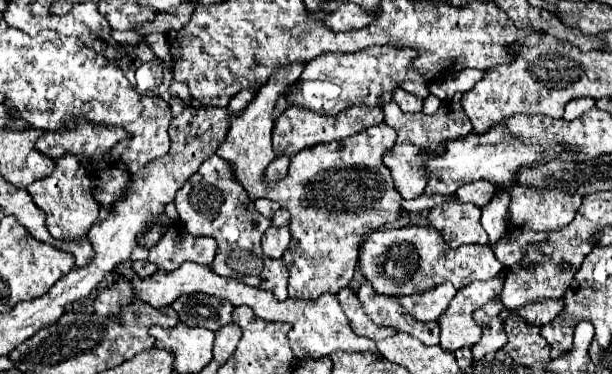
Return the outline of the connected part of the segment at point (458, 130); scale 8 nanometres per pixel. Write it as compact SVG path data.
M395 101L387 103L383 107L383 113L385 113L385 123L397 131L397 141L395 141L393 149L385 155L385 167L391 171L395 189L399 191L399 195L403 199L421 197L425 193L425 185L429 179L427 167L425 167L427 165L425 153L443 155L445 143L449 139L457 139L457 137L465 137L465 135L473 133L471 121L469 121L467 113L463 111L461 103L453 103L453 101L443 101L443 105L439 107L439 111L435 115L403 113Z

